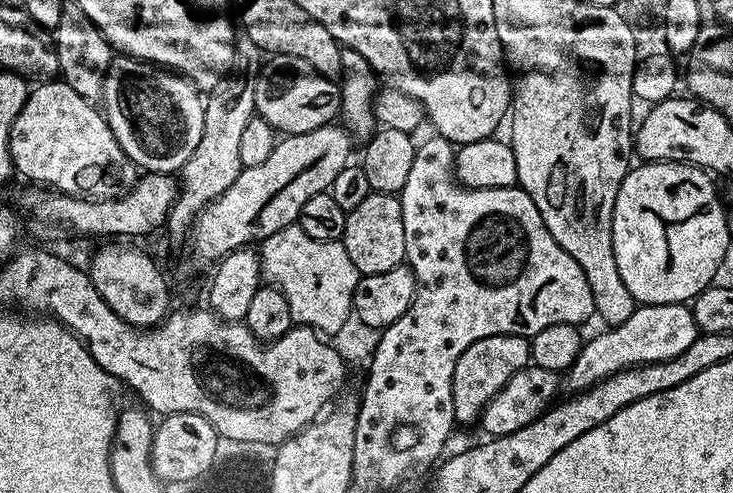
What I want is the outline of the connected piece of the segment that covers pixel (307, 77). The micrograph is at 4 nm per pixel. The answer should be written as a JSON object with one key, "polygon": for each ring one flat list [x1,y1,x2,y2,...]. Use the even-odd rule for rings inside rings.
{"polygon":[[277,56,263,61,256,77,256,115,284,136,306,134,333,123,340,114,340,86,336,80,318,74,302,58]]}

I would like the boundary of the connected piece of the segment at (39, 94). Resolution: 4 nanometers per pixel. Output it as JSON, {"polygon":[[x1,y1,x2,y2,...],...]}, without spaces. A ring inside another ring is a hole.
{"polygon":[[53,78,47,82,40,82,29,91,26,102,22,106,22,110,18,110,18,118,14,118,14,126,10,126,10,158,12,159,13,169,17,173,21,172,28,180,33,180,33,185,47,186,49,189,57,192,64,192,68,196,82,196,89,200,112,200,115,196,124,196,135,186,138,179,138,169,136,163,127,156,122,150,122,146,118,146,118,142,114,138,114,134,110,130,110,126,104,121,103,111,93,101,78,94,72,90,70,86,60,78]]}

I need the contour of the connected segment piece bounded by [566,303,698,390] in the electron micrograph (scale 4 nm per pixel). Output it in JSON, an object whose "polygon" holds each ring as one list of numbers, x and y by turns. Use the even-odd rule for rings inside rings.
{"polygon":[[687,303,637,306,626,322,603,330,605,332,598,333,593,340,585,339,578,358,568,369,566,384,572,390,592,388,596,381,613,376,624,368,678,358,682,350,690,350,690,342,694,342,698,335,694,314]]}

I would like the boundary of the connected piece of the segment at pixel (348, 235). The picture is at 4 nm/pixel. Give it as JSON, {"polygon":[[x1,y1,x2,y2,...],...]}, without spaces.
{"polygon":[[372,192,361,204,354,206,346,218,342,241,350,262,361,276,382,274,394,270,406,260,406,226,402,226,402,206,399,195,391,192]]}

